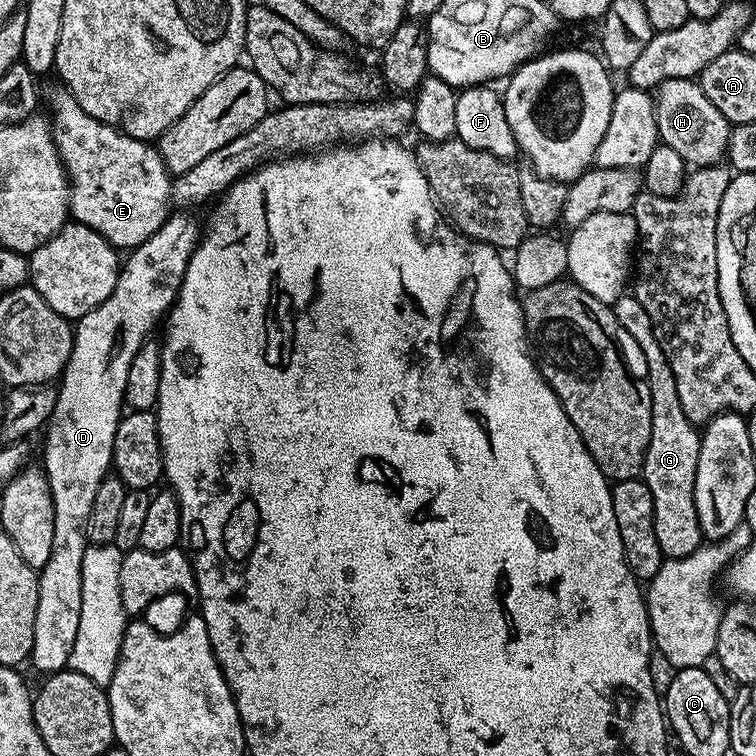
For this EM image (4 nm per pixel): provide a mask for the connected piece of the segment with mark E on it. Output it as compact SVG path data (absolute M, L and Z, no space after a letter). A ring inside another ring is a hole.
M53 82L45 92L43 89L42 100L43 103L44 100L48 103L49 110L47 109L47 111L50 113L52 137L56 143L60 161L64 164L64 170L69 182L68 210L71 219L75 221L75 223L90 226L90 230L94 230L100 234L102 238L106 238L106 242L110 242L113 248L117 250L131 250L138 247L142 242L146 242L146 238L150 238L150 234L154 234L158 231L170 215L170 197L172 195L173 177L170 175L166 165L164 165L163 158L160 157L159 147L149 146L145 141L130 138L126 133L118 131L114 126L98 122L98 118L90 118L90 114L86 114L86 110L82 110L82 106L78 106L78 102L74 102L74 94L70 94L70 90L65 84Z

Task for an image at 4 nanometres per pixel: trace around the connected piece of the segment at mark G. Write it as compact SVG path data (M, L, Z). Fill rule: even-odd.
M625 294L616 299L611 309L616 316L619 331L623 335L625 332L636 343L637 350L644 355L644 368L648 371L646 383L650 390L652 421L650 422L650 446L646 446L642 479L646 482L646 486L650 486L650 498L654 498L654 534L657 535L658 546L664 551L667 559L685 558L686 555L693 554L694 550L698 550L702 543L698 510L694 506L694 482L698 474L700 432L697 425L692 424L690 418L686 418L686 410L682 410L682 402L678 399L678 386L674 382L674 370L670 370L670 362L662 346L658 346L658 338L654 338L654 326L642 302L638 302L635 294Z

